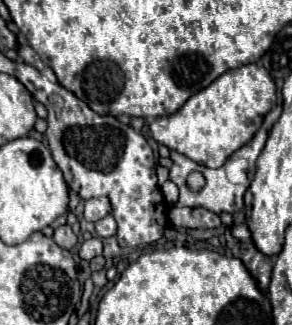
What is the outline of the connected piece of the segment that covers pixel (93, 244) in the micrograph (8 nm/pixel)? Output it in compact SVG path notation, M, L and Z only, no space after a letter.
M92 237L92 239L88 239L88 241L82 243L82 247L80 247L80 257L86 259L86 261L90 261L90 259L96 257L96 255L102 255L102 241L100 241L98 237Z

